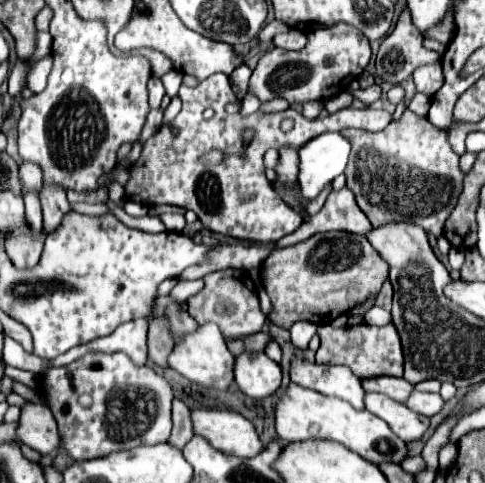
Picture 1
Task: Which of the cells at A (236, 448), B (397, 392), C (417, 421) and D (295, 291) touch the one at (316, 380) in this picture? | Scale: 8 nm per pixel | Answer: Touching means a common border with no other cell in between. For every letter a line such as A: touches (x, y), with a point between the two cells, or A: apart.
A: apart
B: touches (363, 386)
C: touches (364, 400)
D: apart

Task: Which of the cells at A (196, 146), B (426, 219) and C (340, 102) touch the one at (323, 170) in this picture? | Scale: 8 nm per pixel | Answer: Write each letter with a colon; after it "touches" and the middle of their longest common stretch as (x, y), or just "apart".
A: touches (317, 136)
B: touches (350, 150)
C: apart

